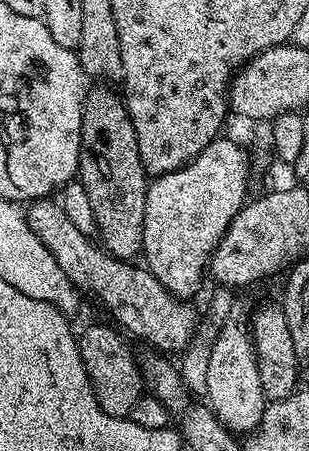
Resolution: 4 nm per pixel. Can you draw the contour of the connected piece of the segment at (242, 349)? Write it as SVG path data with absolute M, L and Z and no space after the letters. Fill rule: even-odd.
M231 314L211 345L207 393L204 399L215 417L231 433L249 433L260 425L260 417L268 400L260 385L258 358L254 352L254 340L250 334L247 316Z

